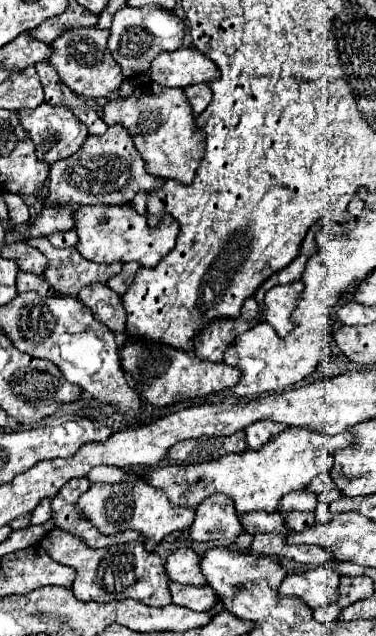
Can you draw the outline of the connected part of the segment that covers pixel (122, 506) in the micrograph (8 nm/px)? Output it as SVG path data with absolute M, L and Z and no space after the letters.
M129 475L127 481L117 483L117 485L91 485L89 491L85 491L77 503L75 503L77 513L83 519L89 519L93 527L99 529L103 535L117 535L117 531L139 531L143 537L143 547L147 551L155 551L155 547L163 541L165 535L177 531L177 529L189 529L193 523L195 513L185 507L175 507L169 503L167 495L151 485L147 485L143 479Z

